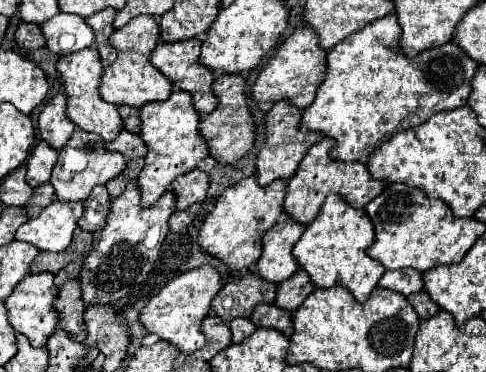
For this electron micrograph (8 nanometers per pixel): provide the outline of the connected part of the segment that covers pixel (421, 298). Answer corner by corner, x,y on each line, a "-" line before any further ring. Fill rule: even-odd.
420,291
416,295
410,295
408,301
414,305
414,309
418,311
418,317
420,319
428,319
430,315
436,315
440,311
438,303
434,303
426,291

